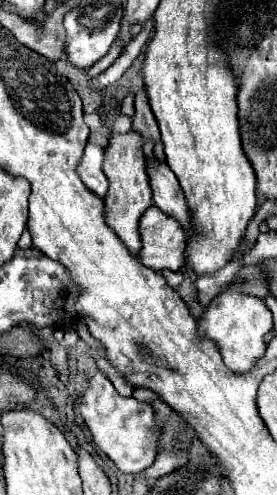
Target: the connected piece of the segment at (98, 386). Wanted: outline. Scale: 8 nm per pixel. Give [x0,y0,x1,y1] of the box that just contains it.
[80,372,162,474]

